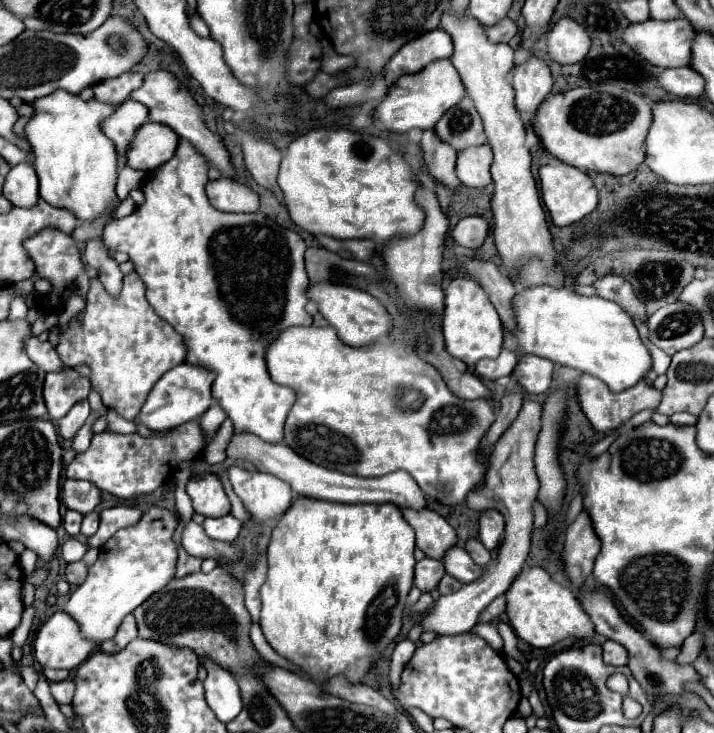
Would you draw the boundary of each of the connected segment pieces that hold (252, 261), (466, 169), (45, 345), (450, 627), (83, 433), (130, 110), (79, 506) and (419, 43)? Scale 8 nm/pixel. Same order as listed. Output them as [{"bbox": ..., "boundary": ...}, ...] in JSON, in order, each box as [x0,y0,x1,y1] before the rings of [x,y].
[{"bbox":[102,139,312,443],"boundary":[[[182,139],[178,141],[176,153],[170,161],[166,161],[164,165],[160,165],[154,173],[150,173],[142,185],[142,193],[146,195],[146,201],[136,207],[136,211],[124,219],[114,219],[104,227],[102,233],[102,243],[104,247],[112,249],[112,251],[126,251],[130,255],[130,261],[134,263],[136,273],[140,275],[140,279],[146,283],[146,299],[150,301],[150,305],[156,309],[156,313],[160,313],[162,319],[166,319],[180,335],[184,335],[186,339],[186,347],[188,347],[188,363],[194,365],[202,365],[202,367],[212,367],[216,371],[216,381],[212,385],[212,397],[218,401],[218,405],[228,413],[228,417],[232,419],[234,432],[256,433],[262,441],[268,443],[280,443],[284,441],[284,421],[288,415],[288,409],[296,403],[296,391],[276,385],[266,369],[266,349],[268,343],[272,343],[284,329],[294,327],[294,325],[312,325],[312,317],[308,315],[308,311],[304,309],[308,303],[308,285],[310,279],[306,275],[304,269],[304,251],[306,251],[306,243],[302,241],[302,237],[296,231],[284,229],[280,225],[276,225],[272,219],[268,219],[264,213],[256,211],[256,213],[220,213],[218,209],[214,209],[206,197],[205,186],[208,183],[208,169],[212,167],[212,163],[208,163],[208,157],[204,157],[190,141]]]},{"bbox":[456,143,492,187],"boundary":[[[484,143],[472,149],[464,149],[464,153],[458,153],[456,175],[466,187],[486,187],[488,183],[492,183],[490,165],[492,149],[488,143]]]},{"bbox":[26,337,66,373],"boundary":[[[30,337],[26,341],[26,353],[40,369],[44,369],[44,373],[60,373],[66,367],[60,361],[60,355],[56,353],[56,349],[48,341],[40,341],[38,337]]]},{"bbox":[416,399,540,635],"boundary":[[[524,399],[522,409],[516,417],[516,421],[506,429],[504,437],[494,445],[492,457],[488,463],[484,487],[472,491],[466,499],[466,505],[470,509],[476,509],[476,503],[484,503],[484,509],[496,509],[506,519],[506,531],[504,539],[498,551],[498,559],[488,565],[484,575],[478,581],[472,581],[468,585],[462,585],[456,593],[444,595],[436,601],[436,605],[424,613],[416,621],[424,631],[434,631],[438,635],[458,635],[470,631],[476,623],[480,613],[498,597],[504,595],[512,581],[522,573],[528,551],[530,551],[530,533],[532,533],[532,505],[538,495],[538,477],[534,473],[534,443],[540,433],[540,403],[532,399]]]},{"bbox":[72,411,98,453],"boundary":[[[92,411],[90,417],[88,417],[88,421],[84,423],[84,427],[82,427],[82,429],[76,433],[76,437],[72,439],[72,449],[74,449],[76,453],[82,453],[82,451],[88,449],[90,439],[92,439],[92,425],[94,425],[96,419],[98,419],[98,413]]]},{"bbox":[100,99,148,163],"boundary":[[[126,99],[100,125],[104,135],[108,139],[112,139],[112,143],[116,145],[116,151],[120,155],[120,163],[124,163],[124,151],[126,151],[128,143],[132,141],[136,129],[140,125],[144,125],[146,121],[148,121],[148,109],[142,103],[138,103],[138,101]]]},{"bbox":[62,479,102,515],"boundary":[[[76,479],[64,481],[62,501],[68,509],[86,515],[100,505],[100,499],[102,499],[100,489],[96,489],[96,485],[92,485],[90,481],[76,481]]]},{"bbox":[384,29,452,85],"boundary":[[[434,29],[424,33],[422,37],[416,37],[400,47],[396,55],[386,63],[386,77],[384,81],[392,85],[400,75],[406,73],[416,73],[424,69],[428,63],[440,59],[440,57],[450,57],[452,55],[452,39],[446,31]]]}]

